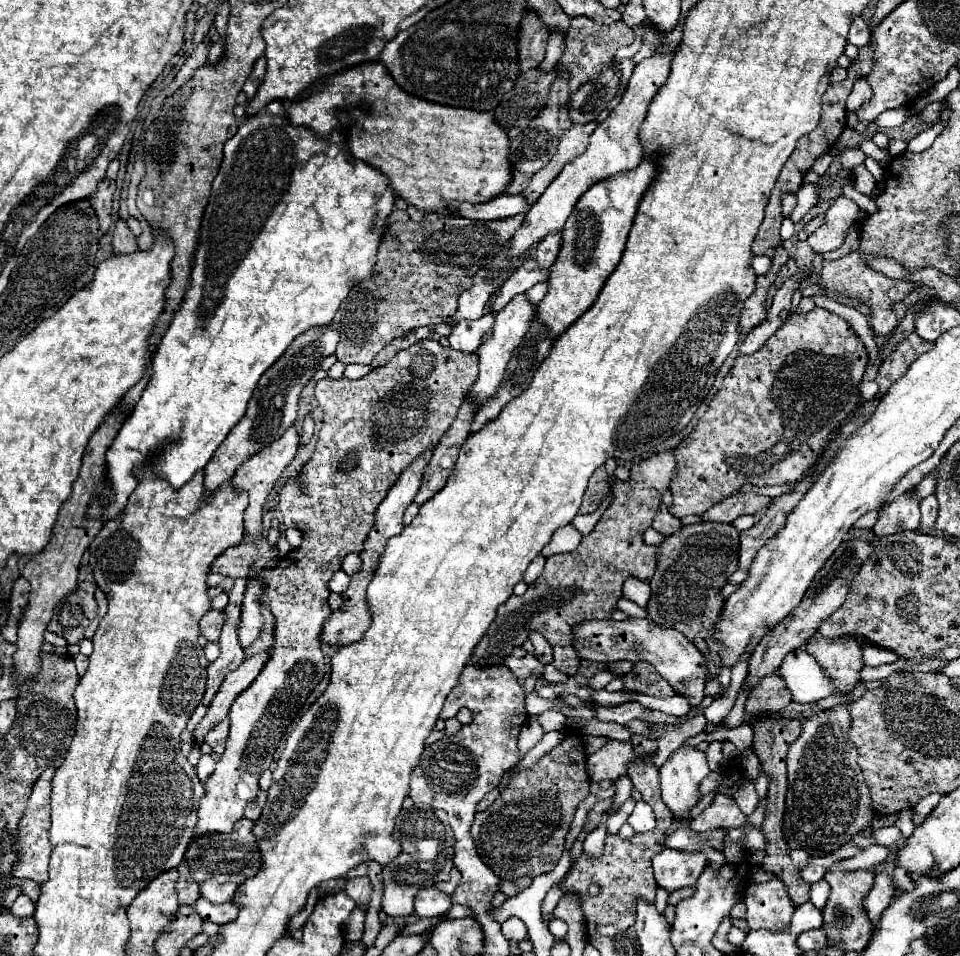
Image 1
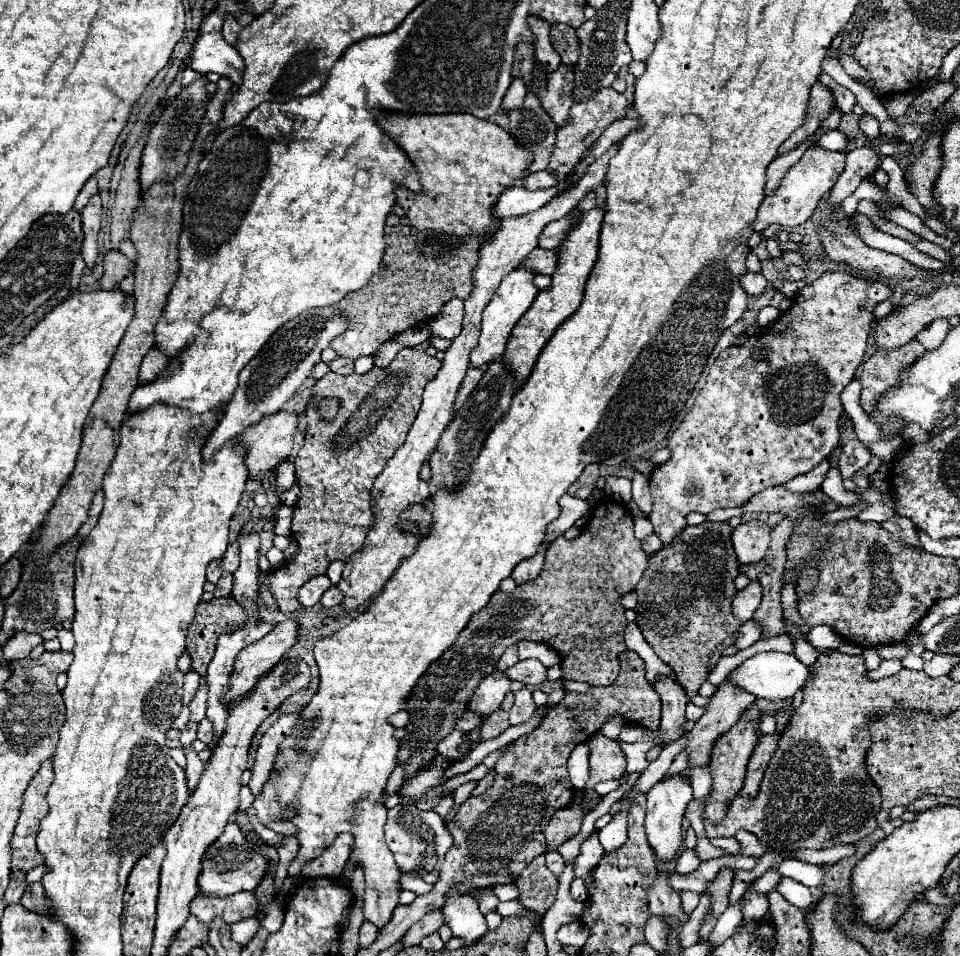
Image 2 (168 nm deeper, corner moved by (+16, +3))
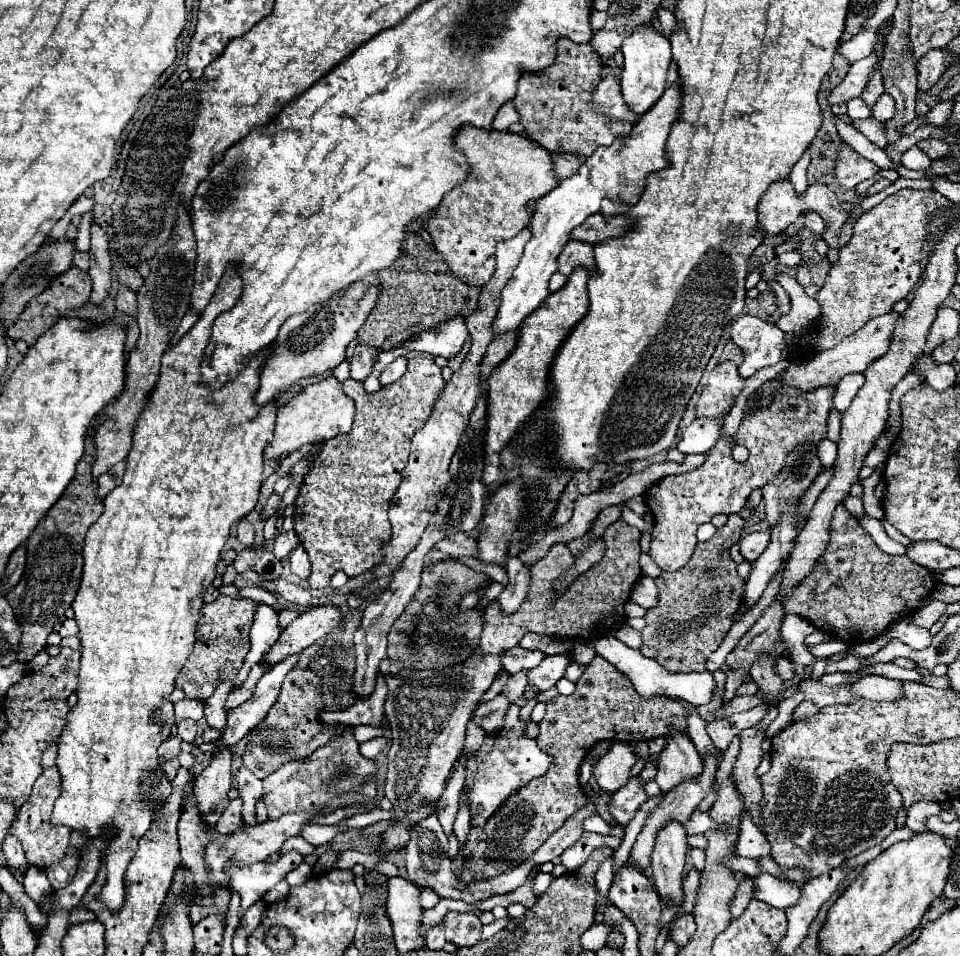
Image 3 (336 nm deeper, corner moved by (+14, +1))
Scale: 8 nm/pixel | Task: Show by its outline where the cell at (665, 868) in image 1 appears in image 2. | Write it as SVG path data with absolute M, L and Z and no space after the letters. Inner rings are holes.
M658 872L654 878L652 888L648 888L648 900L650 900L650 912L658 918L680 918L680 924L688 922L688 914L682 910L680 896L670 890L666 872Z

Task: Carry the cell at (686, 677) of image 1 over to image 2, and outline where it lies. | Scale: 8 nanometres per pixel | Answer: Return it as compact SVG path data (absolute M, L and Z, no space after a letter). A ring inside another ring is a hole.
M662 678L660 682L654 684L654 690L660 694L662 698L662 722L660 722L660 736L662 736L662 744L664 742L674 742L676 738L680 738L680 734L684 734L684 710L688 704L688 696L682 690L682 686L674 680Z

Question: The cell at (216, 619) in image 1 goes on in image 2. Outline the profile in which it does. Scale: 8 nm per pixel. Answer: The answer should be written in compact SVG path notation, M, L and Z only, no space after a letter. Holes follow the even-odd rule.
M212 598L210 602L200 602L196 606L196 618L188 628L188 654L192 658L192 670L200 676L206 674L206 668L214 656L216 642L222 634L230 634L236 628L244 626L248 614L240 610L240 604L232 598Z

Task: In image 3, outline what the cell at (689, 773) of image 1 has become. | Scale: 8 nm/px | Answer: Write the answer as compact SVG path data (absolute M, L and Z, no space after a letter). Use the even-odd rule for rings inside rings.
M668 820L658 832L652 852L652 880L664 902L682 902L682 870L688 854L686 830L678 820Z

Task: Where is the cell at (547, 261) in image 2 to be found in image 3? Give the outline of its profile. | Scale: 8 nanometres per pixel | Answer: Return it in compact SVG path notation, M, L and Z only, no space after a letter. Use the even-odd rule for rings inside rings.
M570 240L562 248L556 264L558 264L558 272L564 274L564 276L568 276L576 266L584 266L590 272L594 272L594 250L592 250L592 244Z

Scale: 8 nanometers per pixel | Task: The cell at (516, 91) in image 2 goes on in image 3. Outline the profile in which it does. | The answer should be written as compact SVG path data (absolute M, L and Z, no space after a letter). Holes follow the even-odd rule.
M508 100L508 102L498 110L498 114L496 114L494 122L492 122L492 128L496 128L496 130L508 130L508 126L510 126L510 124L516 124L518 120L520 120L520 114L518 114L514 102Z

